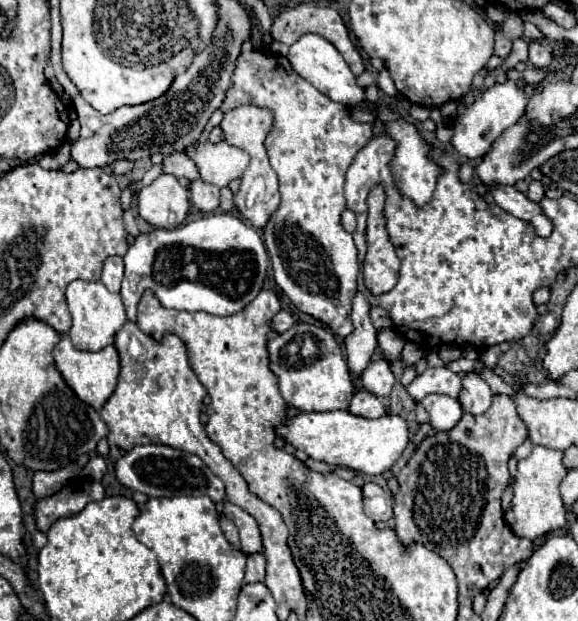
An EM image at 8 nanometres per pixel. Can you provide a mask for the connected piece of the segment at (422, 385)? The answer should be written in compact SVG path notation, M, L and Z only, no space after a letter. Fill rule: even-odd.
M427 367L407 385L407 391L415 401L421 401L429 393L443 393L455 399L461 391L461 379L447 367Z

